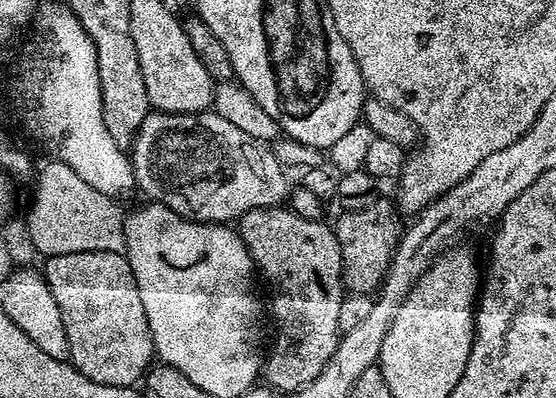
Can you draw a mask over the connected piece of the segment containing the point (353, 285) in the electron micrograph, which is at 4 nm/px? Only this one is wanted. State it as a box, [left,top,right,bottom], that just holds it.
[334,201,402,296]

